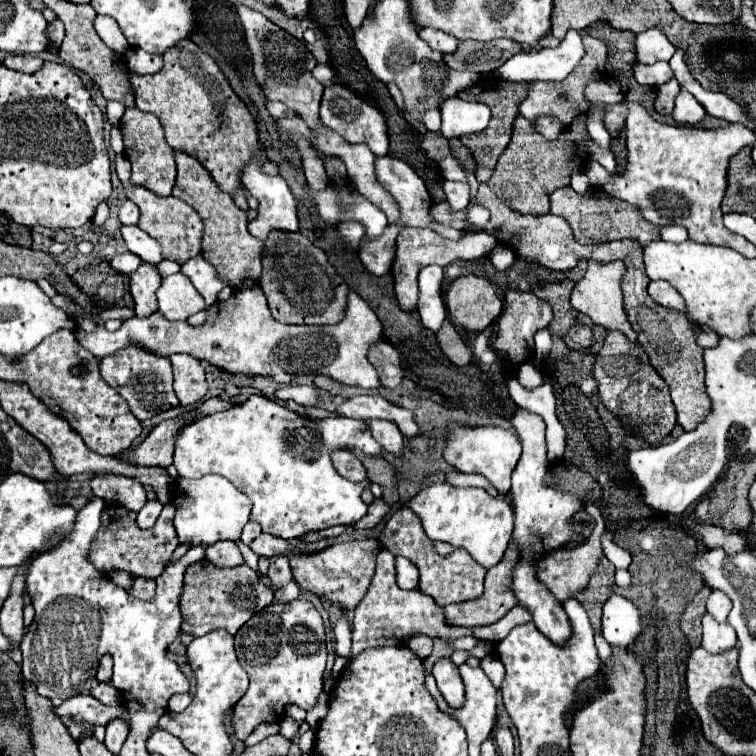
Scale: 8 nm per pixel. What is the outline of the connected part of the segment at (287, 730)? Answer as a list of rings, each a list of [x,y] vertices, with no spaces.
[[[285,717],[280,723],[280,733],[287,737],[291,738],[291,735],[297,735],[299,731],[299,723],[297,723],[291,717]]]

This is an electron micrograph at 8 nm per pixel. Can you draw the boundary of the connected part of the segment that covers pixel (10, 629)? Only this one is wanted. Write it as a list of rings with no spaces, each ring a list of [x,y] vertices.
[[[33,558],[25,560],[19,570],[21,574],[15,576],[13,586],[11,586],[11,594],[5,600],[5,606],[1,610],[1,630],[3,634],[13,642],[13,650],[19,648],[19,642],[23,638],[23,594],[25,594],[25,570],[29,568],[29,564],[33,562]]]

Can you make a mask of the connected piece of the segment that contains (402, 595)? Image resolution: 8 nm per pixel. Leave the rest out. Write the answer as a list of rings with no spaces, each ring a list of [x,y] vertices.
[[[381,550],[377,554],[377,568],[373,582],[363,598],[363,602],[355,608],[355,618],[353,618],[353,648],[351,648],[351,658],[355,658],[359,652],[365,648],[373,646],[399,646],[407,644],[407,640],[413,634],[429,634],[431,638],[441,638],[441,640],[457,640],[461,636],[475,636],[479,640],[489,640],[489,642],[501,642],[515,626],[531,622],[529,610],[523,606],[515,606],[505,614],[499,622],[489,624],[489,626],[477,626],[477,628],[457,628],[449,622],[445,622],[445,612],[441,606],[433,602],[431,596],[421,594],[421,590],[401,590],[395,582],[395,556],[389,550]]]

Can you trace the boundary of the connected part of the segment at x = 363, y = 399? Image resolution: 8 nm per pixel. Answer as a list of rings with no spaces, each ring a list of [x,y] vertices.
[[[355,396],[345,400],[335,412],[347,418],[357,418],[357,420],[373,420],[373,418],[389,420],[397,424],[399,432],[407,438],[413,438],[419,434],[419,428],[413,420],[413,412],[385,400],[383,396]]]

